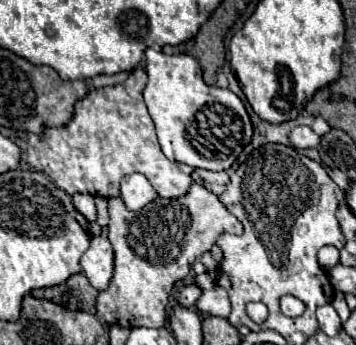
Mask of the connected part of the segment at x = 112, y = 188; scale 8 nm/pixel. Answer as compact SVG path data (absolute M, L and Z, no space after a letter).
M139 66L131 72L131 76L125 80L125 84L107 86L99 90L91 90L83 100L75 104L73 118L67 126L61 128L45 128L41 136L27 134L27 162L37 170L47 174L57 188L65 190L69 196L73 194L91 194L101 198L113 198L120 195L119 184L123 176L139 172L143 174L157 194L161 198L181 198L187 194L189 186L193 184L193 178L185 172L181 172L177 162L169 162L157 142L153 120L147 112L147 106L143 102L143 88L147 82L145 70Z

